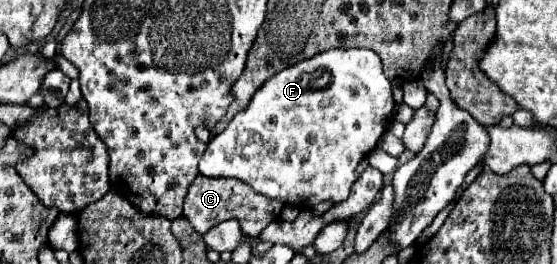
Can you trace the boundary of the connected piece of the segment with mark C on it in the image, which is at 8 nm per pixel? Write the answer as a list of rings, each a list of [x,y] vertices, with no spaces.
[[[197,174],[195,182],[189,186],[189,192],[187,192],[187,198],[183,204],[183,216],[191,222],[191,226],[199,234],[209,232],[213,226],[217,226],[223,220],[235,218],[247,236],[259,236],[267,224],[271,224],[279,218],[281,208],[283,208],[281,200],[273,200],[263,194],[257,194],[241,180],[203,178],[203,174]]]

